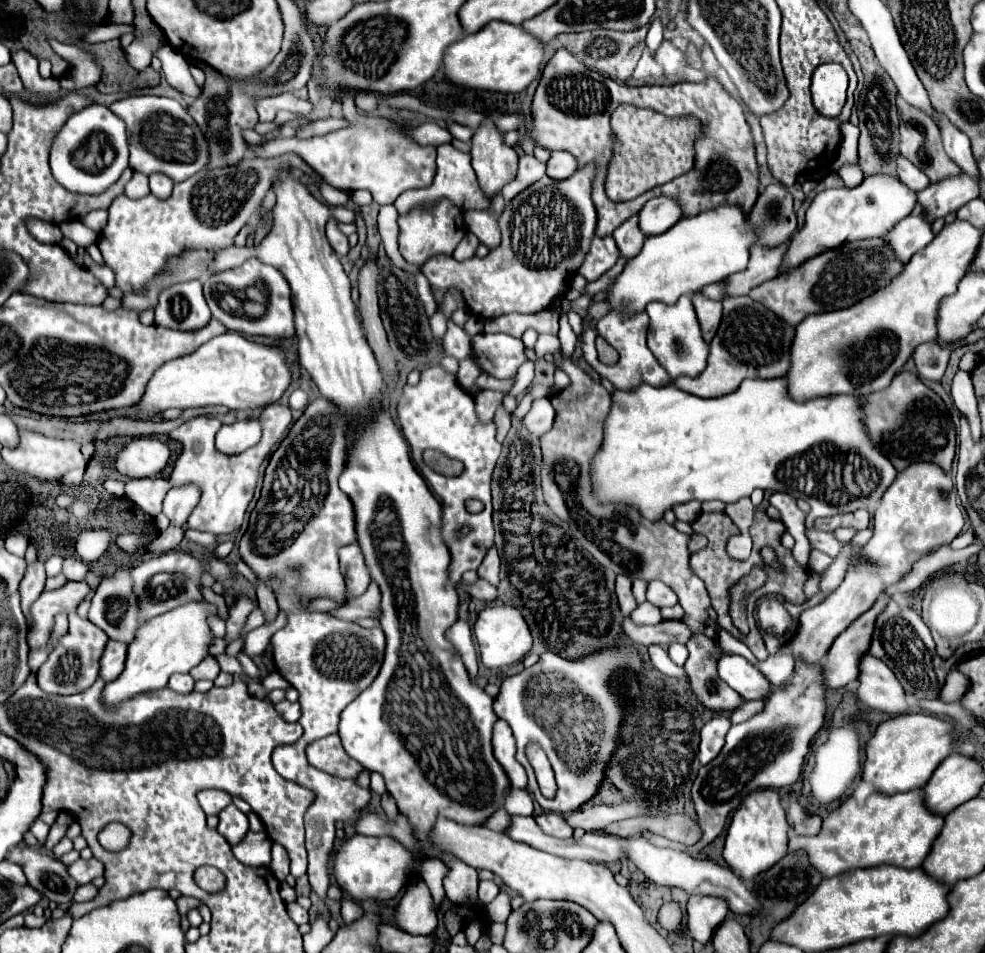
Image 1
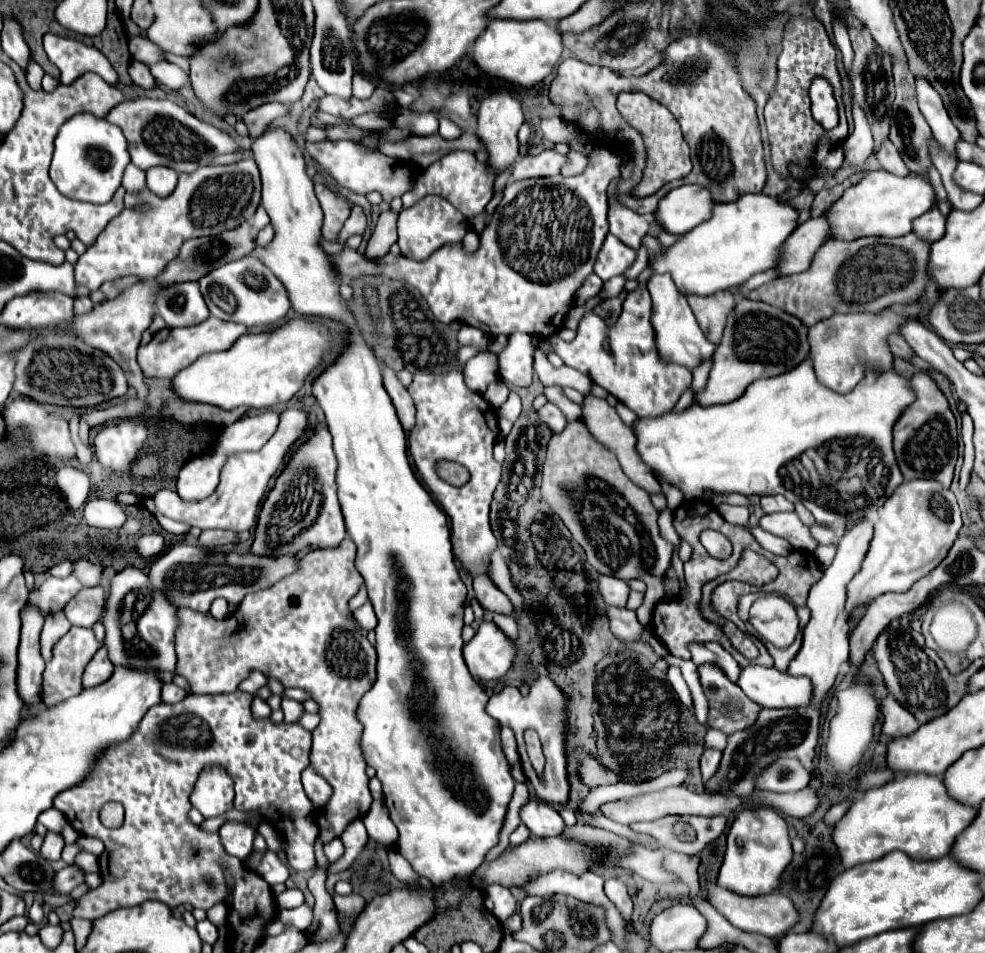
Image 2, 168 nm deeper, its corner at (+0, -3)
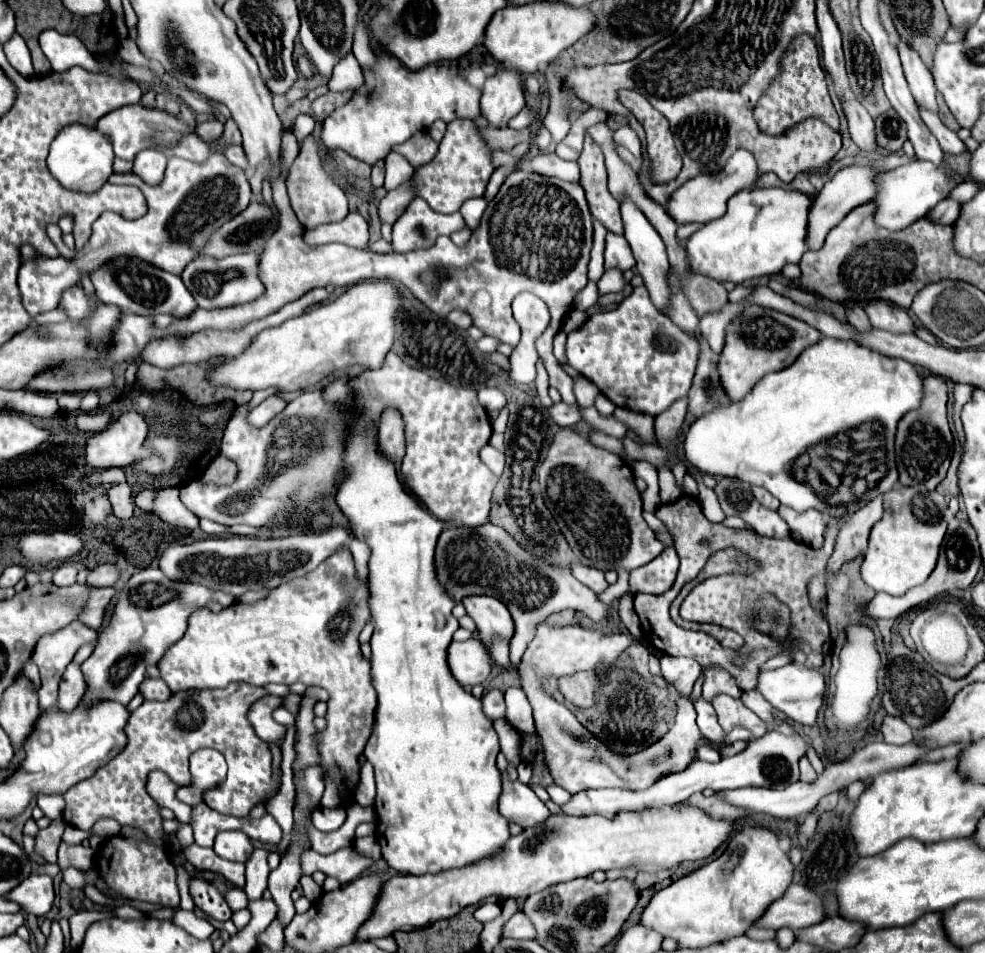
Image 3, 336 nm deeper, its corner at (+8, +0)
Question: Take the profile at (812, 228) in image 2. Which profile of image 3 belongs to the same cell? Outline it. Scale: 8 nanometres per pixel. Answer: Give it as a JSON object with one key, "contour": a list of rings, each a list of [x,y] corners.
{"contour":[[[846,166],[840,172],[836,172],[832,176],[830,182],[826,182],[826,186],[818,192],[814,206],[810,208],[810,218],[808,218],[808,244],[812,250],[820,250],[824,246],[824,238],[826,234],[856,206],[872,200],[878,192],[878,184],[876,178],[882,174],[884,170],[878,168],[870,168],[870,166]]]}

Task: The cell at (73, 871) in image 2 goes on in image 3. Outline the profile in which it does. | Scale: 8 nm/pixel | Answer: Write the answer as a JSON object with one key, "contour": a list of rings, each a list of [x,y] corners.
{"contour":[[[32,874],[28,878],[24,878],[12,892],[8,892],[4,896],[6,900],[12,900],[14,904],[18,904],[22,910],[36,914],[36,916],[44,916],[54,902],[54,886],[52,886],[52,878],[50,876],[38,876]]]}

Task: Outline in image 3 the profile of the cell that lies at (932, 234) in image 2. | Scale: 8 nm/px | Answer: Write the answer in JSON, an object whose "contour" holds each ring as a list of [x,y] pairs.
{"contour":[[[946,198],[928,214],[928,218],[936,220],[938,224],[954,224],[960,216],[960,208],[962,208],[960,202],[956,202],[954,198]]]}

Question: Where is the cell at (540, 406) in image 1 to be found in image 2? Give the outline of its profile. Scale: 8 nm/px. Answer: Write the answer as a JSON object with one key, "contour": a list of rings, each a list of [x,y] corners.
{"contour":[[[546,403],[546,405],[538,411],[538,415],[540,415],[540,421],[542,421],[542,423],[546,423],[546,425],[548,425],[548,429],[550,429],[550,431],[554,431],[554,433],[562,431],[562,429],[564,429],[564,425],[568,423],[568,421],[566,421],[566,417],[562,415],[562,411],[560,411],[556,405],[552,405],[552,403]]]}

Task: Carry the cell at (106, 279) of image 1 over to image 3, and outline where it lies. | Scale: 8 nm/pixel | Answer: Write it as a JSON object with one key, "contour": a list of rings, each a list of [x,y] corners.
{"contour":[[[116,256],[106,264],[98,266],[90,272],[90,280],[96,288],[96,296],[104,304],[114,304],[126,314],[140,314],[140,316],[154,316],[154,314],[172,314],[176,318],[186,318],[192,314],[198,304],[184,286],[182,278],[170,274],[162,268],[156,268],[140,258],[130,256]]]}

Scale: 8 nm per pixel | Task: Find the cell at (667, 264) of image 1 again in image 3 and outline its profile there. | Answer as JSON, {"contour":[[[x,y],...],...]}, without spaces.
{"contour":[[[752,188],[734,194],[728,200],[728,212],[720,220],[708,222],[696,234],[692,234],[686,242],[686,252],[692,262],[692,270],[714,278],[718,282],[734,282],[742,284],[752,278],[780,274],[786,264],[798,264],[804,252],[810,250],[806,236],[808,236],[808,212],[812,208],[814,198],[792,188]]]}

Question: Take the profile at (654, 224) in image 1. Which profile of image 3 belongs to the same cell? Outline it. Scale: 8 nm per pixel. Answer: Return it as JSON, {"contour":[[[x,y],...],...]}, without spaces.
{"contour":[[[740,148],[736,150],[726,166],[712,174],[712,176],[696,176],[692,180],[688,180],[682,188],[678,188],[670,202],[668,202],[668,214],[678,222],[678,224],[684,224],[684,222],[708,222],[708,220],[716,220],[720,216],[724,216],[726,212],[726,202],[730,196],[734,196],[736,192],[740,190],[746,190],[746,188],[754,188],[760,180],[760,170],[758,170],[758,164],[756,164],[756,158],[752,156],[752,152]]]}

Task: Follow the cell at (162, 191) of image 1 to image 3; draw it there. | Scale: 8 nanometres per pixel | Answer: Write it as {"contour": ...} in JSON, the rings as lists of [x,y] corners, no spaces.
{"contour":[[[144,150],[136,156],[132,172],[138,174],[146,184],[160,184],[166,170],[166,156],[158,150]]]}

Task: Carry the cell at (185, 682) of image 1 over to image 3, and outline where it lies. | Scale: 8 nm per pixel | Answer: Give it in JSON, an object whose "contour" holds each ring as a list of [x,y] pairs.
{"contour":[[[146,678],[140,684],[138,692],[142,694],[144,700],[168,700],[170,694],[172,694],[168,684],[162,678]]]}

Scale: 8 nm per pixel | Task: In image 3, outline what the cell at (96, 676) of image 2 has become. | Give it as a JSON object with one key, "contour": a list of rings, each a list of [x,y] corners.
{"contour":[[[70,664],[60,680],[60,690],[58,690],[58,702],[56,702],[56,710],[60,712],[72,712],[72,708],[76,708],[84,696],[86,690],[86,682],[84,676],[80,672],[78,664]]]}

